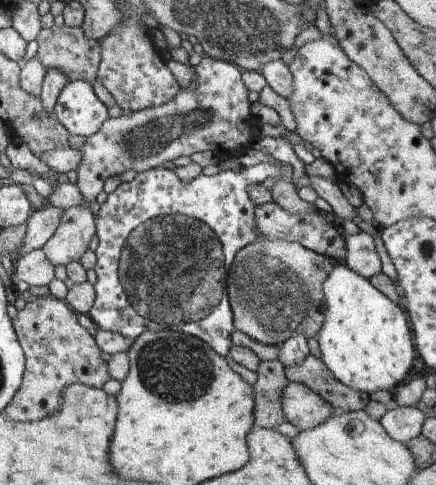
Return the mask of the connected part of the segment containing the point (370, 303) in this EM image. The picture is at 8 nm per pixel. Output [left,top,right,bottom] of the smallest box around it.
[318,262,415,394]

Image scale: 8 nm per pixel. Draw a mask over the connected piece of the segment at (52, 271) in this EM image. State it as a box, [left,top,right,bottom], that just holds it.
[14,249,58,286]

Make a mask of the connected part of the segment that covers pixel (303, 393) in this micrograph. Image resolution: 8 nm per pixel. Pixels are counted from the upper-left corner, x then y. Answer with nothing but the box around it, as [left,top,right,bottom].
[282,381,337,431]

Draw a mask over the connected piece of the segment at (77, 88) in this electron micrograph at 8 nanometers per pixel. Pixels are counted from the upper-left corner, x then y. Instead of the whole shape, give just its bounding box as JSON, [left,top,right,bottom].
[55,80,108,136]

